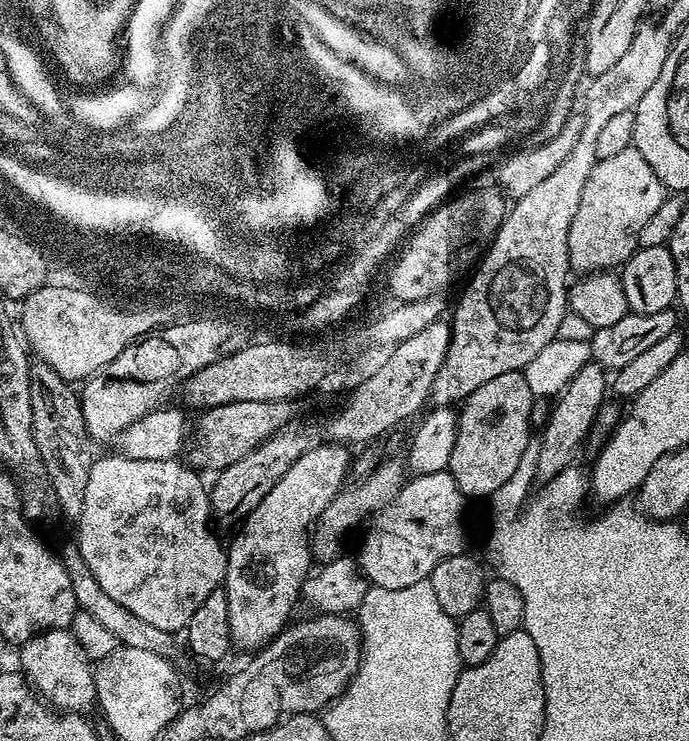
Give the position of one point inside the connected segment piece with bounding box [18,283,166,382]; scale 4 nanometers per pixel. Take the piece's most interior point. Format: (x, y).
(74, 335)

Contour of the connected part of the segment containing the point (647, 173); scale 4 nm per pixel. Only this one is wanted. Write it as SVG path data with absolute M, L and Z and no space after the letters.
M636 147L621 150L610 158L597 160L594 170L590 170L590 178L586 178L586 188L582 190L582 200L578 202L574 222L570 222L568 235L568 262L571 271L576 274L591 274L605 270L619 269L632 257L640 243L642 226L646 226L658 206L662 206L666 195L664 183L650 170L650 162L642 158Z

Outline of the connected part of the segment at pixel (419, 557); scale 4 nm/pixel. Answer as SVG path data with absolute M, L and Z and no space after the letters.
M445 470L412 476L402 486L398 498L391 500L381 512L376 513L363 529L364 541L361 542L360 554L358 553L361 571L373 585L388 590L399 590L428 579L428 575L432 573L434 566L438 566L438 562L451 556L465 555L468 528L464 525L464 503L466 497L454 482L451 472Z

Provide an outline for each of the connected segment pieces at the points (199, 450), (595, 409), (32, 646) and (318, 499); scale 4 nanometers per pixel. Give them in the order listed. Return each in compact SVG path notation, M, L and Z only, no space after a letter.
M271 400L270 402L230 402L222 406L214 406L203 413L200 428L204 433L196 440L192 448L193 469L219 470L238 462L238 458L246 458L259 444L266 442L279 428L293 419L293 405L287 400Z
M589 362L578 370L578 374L574 374L574 378L565 386L563 392L555 397L553 404L556 405L550 408L542 425L544 433L540 436L536 454L535 475L541 476L541 481L557 479L563 468L577 463L576 455L579 454L592 424L594 428L597 423L600 410L606 403L604 391L607 393L609 388L610 380L605 369L595 362Z
M53 628L19 645L19 671L41 700L61 714L88 714L96 703L94 668L71 631Z
M327 442L309 447L274 482L274 487L250 514L245 516L239 525L236 537L232 545L227 545L228 565L224 575L223 589L226 594L226 602L230 602L230 630L232 631L232 642L237 649L252 648L259 650L269 644L279 632L283 632L286 625L293 619L292 607L301 599L301 588L303 582L310 575L308 567L314 564L310 533L315 525L316 519L330 506L330 502L345 487L344 479L350 476L349 449L339 442Z

